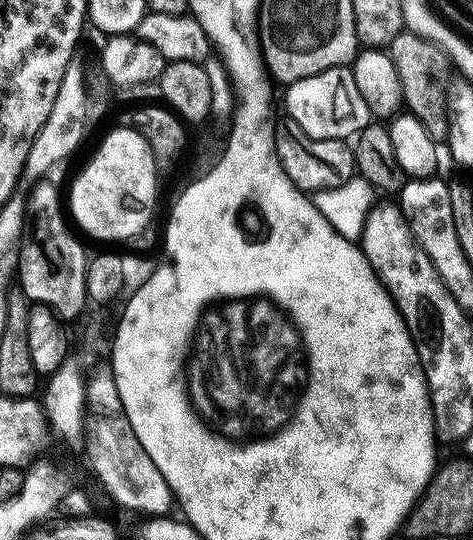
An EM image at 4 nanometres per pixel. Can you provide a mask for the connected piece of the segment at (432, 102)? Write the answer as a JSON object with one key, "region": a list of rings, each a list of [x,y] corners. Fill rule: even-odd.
{"region":[[[403,30],[392,38],[388,45],[392,66],[396,68],[396,78],[400,80],[402,103],[409,115],[415,116],[428,130],[436,142],[445,141],[450,129],[450,81],[451,65],[447,55],[432,41],[426,41],[419,34]]]}

